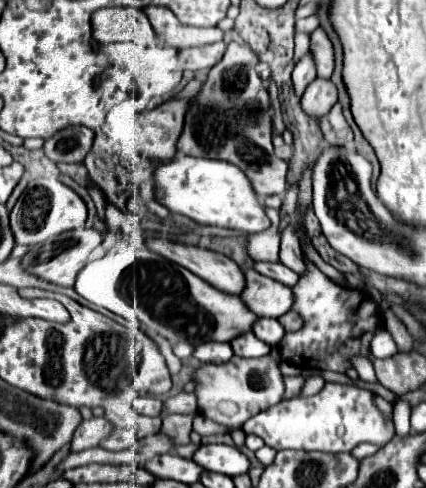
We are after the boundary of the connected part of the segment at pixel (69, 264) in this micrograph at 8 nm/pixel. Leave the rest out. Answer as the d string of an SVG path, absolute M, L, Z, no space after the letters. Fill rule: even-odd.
M75 228L69 232L63 232L59 236L49 238L43 244L33 246L25 256L23 256L23 268L47 282L59 284L59 286L73 286L77 272L83 270L83 266L89 262L93 250L103 242L101 232L93 228Z

